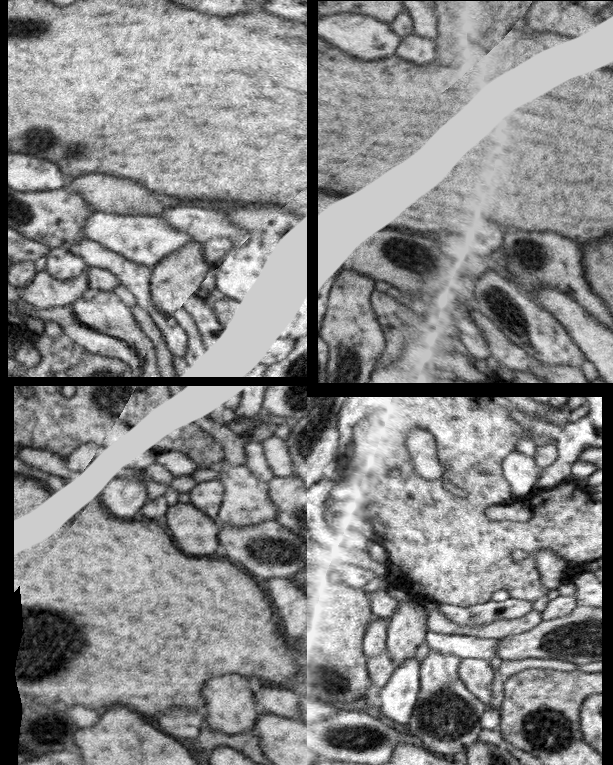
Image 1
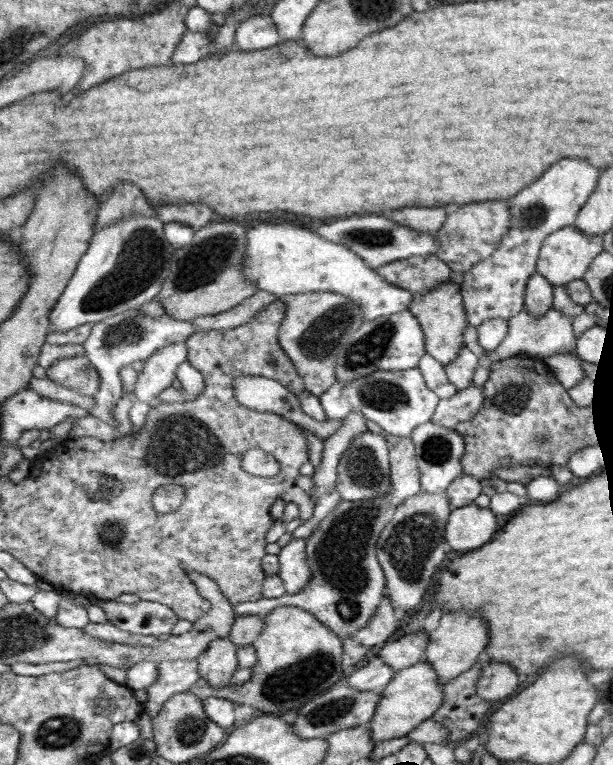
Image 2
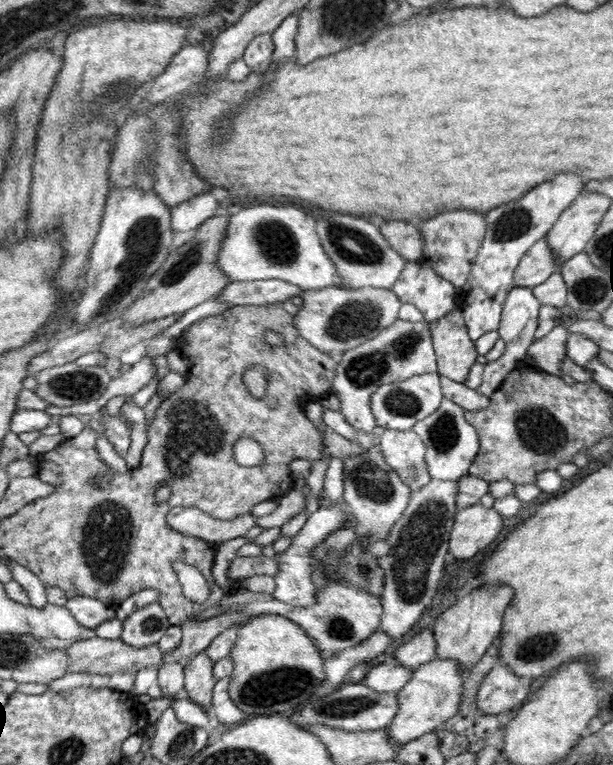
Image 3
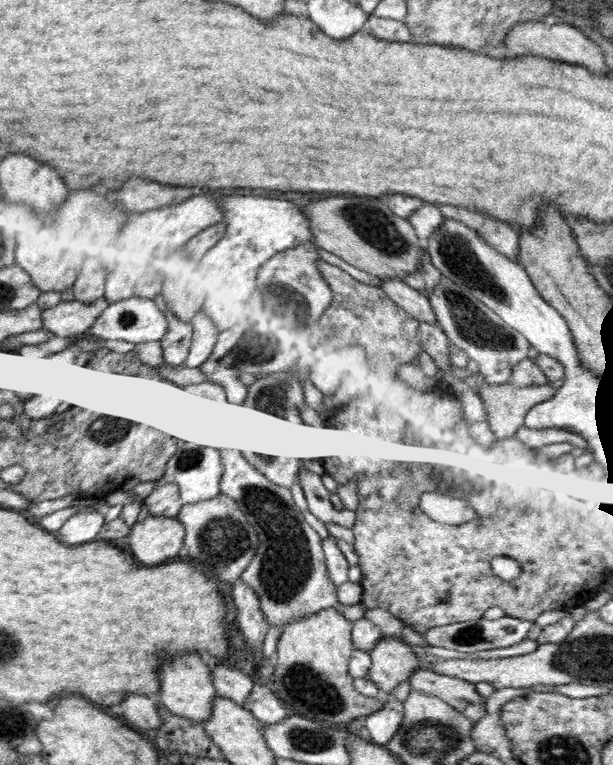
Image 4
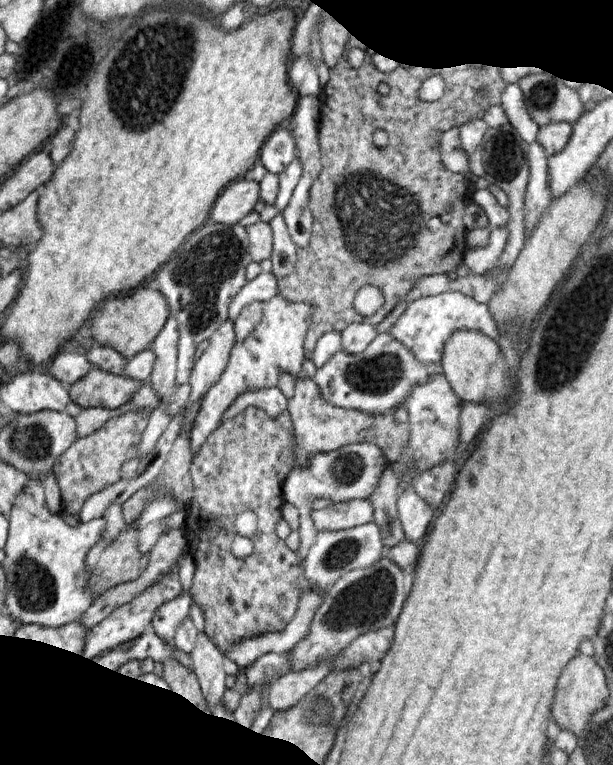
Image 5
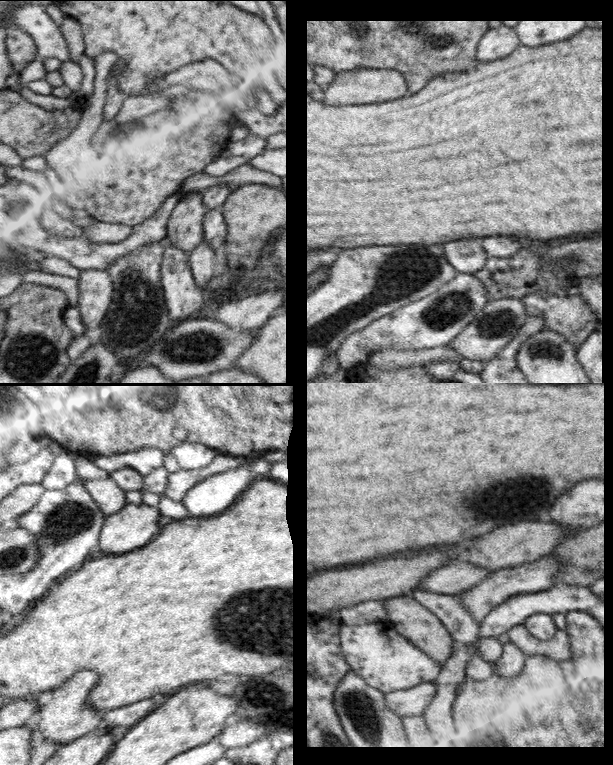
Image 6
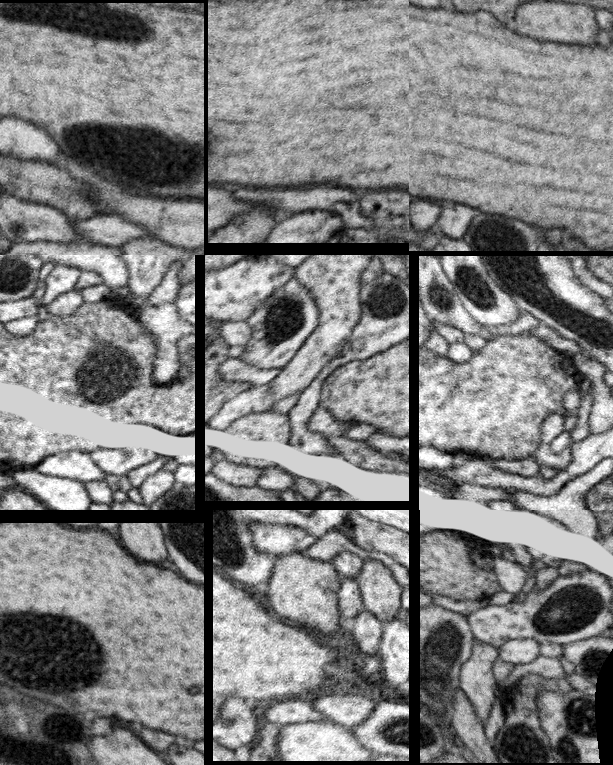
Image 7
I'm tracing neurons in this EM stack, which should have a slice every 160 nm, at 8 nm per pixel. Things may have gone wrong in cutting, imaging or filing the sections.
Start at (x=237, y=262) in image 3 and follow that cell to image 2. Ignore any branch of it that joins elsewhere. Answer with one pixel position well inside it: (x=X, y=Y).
(x=279, y=259)

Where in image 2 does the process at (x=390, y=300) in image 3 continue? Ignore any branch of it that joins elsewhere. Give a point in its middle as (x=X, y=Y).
(x=316, y=324)

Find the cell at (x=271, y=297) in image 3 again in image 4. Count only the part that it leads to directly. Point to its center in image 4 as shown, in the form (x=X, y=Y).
(x=399, y=292)

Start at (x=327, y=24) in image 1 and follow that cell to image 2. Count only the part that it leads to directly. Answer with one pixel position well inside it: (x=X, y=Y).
(x=258, y=32)

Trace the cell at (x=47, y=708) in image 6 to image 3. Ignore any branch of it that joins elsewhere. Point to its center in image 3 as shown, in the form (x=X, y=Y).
(x=466, y=631)

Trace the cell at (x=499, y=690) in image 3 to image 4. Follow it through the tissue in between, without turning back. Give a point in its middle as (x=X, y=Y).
(x=139, y=711)

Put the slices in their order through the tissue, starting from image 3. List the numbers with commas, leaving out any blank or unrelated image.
3, 2, 4, 1, 6, 7, 5

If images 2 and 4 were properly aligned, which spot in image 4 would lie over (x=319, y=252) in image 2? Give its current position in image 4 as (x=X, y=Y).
(x=280, y=218)

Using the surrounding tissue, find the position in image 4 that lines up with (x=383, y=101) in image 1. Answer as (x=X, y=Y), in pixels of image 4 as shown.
(x=354, y=75)

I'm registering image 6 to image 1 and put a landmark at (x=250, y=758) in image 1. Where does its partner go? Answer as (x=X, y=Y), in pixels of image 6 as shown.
(x=62, y=758)

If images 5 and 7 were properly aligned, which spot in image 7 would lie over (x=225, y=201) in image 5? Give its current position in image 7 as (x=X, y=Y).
(x=149, y=544)

